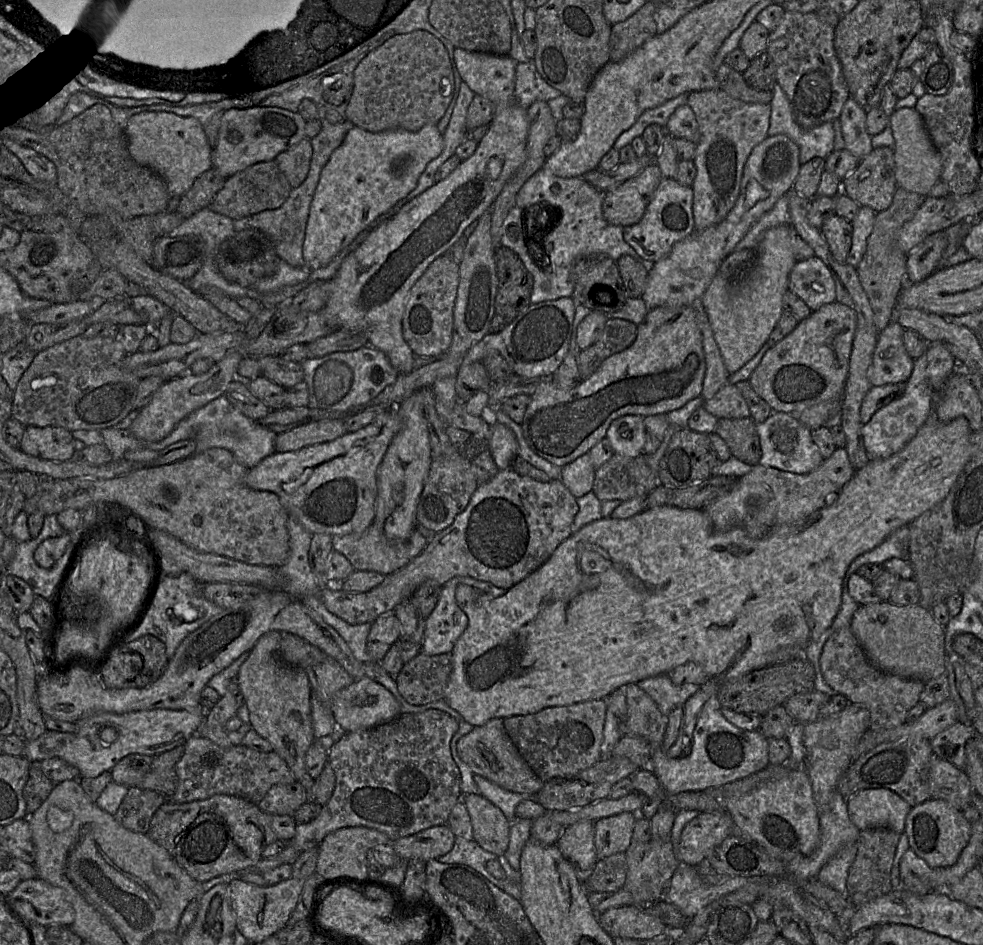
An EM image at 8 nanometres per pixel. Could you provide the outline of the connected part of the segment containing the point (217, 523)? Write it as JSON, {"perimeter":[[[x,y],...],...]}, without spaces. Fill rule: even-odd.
{"perimeter":[[[211,448],[171,464],[136,469],[112,479],[81,478],[53,479],[42,477],[36,493],[23,504],[25,513],[57,515],[65,509],[83,511],[92,505],[120,506],[141,517],[151,528],[175,536],[190,547],[205,553],[214,553],[253,565],[279,567],[290,553],[287,528],[289,513],[278,496],[269,491],[247,486],[248,468],[239,463],[233,454],[223,448]]]}

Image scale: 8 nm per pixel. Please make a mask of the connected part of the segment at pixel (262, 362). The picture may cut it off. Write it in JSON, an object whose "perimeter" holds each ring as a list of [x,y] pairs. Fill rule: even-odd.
{"perimeter":[[[280,355],[263,356],[257,359],[261,376],[288,390],[304,381],[304,372],[297,362],[284,360]]]}

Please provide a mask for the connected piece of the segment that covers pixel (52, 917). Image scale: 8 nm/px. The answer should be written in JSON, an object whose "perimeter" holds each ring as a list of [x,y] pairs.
{"perimeter":[[[38,877],[22,880],[6,898],[29,925],[70,927],[75,920],[75,911],[66,892]]]}

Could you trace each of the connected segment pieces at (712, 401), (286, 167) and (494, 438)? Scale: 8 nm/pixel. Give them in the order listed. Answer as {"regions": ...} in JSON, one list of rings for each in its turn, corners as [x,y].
{"regions":[[[[727,383],[702,406],[717,419],[750,417],[749,407],[735,384]]],[[[308,138],[302,139],[289,149],[279,153],[273,161],[285,175],[291,188],[298,187],[306,178],[312,147]]],[[[496,422],[491,429],[488,449],[500,470],[512,467],[518,456],[518,443],[513,431],[506,425]]]]}

